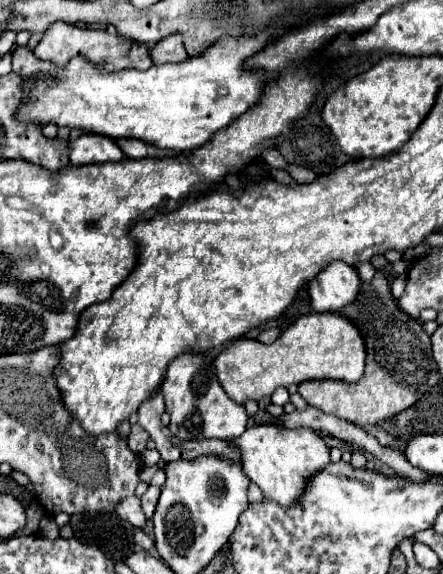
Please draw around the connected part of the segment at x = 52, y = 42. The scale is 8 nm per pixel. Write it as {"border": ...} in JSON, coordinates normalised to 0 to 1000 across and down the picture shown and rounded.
{"border":[[[122,38],[99,66],[90,70],[90,77],[81,80],[81,98],[90,105],[108,105],[122,115],[149,115],[158,101],[185,94],[199,105],[208,105],[221,115],[239,115],[244,125],[262,125],[262,122],[280,122],[280,118],[334,118],[343,111],[343,98],[339,98],[339,84],[330,77],[316,73],[298,73],[280,63],[248,63],[239,52],[194,52],[194,49],[176,49],[149,38]]]}

